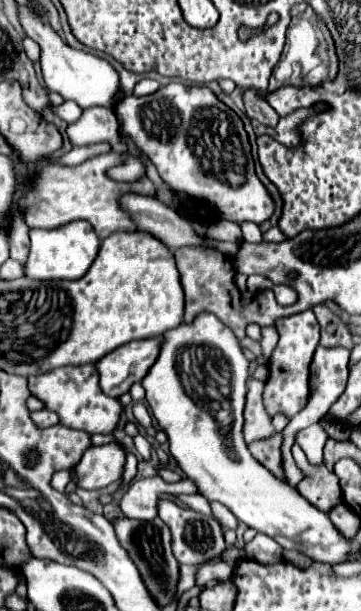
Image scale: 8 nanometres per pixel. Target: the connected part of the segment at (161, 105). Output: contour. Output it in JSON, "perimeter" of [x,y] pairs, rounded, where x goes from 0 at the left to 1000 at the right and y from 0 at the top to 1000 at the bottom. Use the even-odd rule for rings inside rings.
{"perimeter":[[[476,134],[443,144],[432,154],[399,160],[349,157],[327,170],[327,183],[332,196],[360,196],[360,226],[421,262],[421,268],[438,275],[443,291],[465,304],[504,311],[548,327],[582,331],[609,347],[615,357],[643,360],[654,367],[670,363],[726,367],[759,350],[765,334],[704,282],[704,262],[693,252],[693,236],[670,196],[654,190],[648,180],[609,167],[571,141],[510,141],[499,134]]]}

